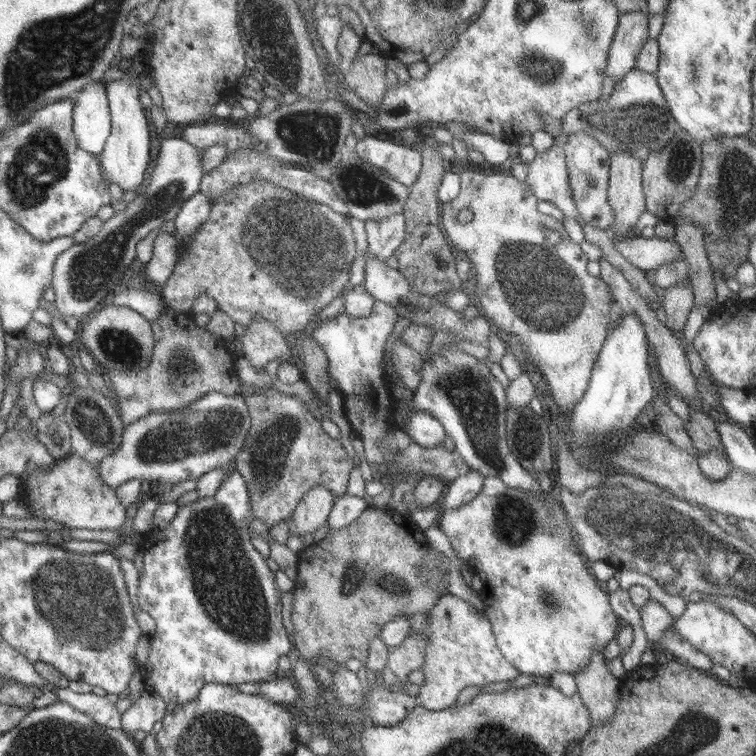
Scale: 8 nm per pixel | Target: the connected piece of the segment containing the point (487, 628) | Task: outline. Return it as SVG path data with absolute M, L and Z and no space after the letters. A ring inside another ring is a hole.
M448 594L439 597L429 616L432 618L428 620L428 626L424 628L425 634L427 634L427 654L421 668L424 673L424 684L418 690L418 706L423 706L434 712L441 711L452 707L458 694L466 686L482 687L491 682L513 681L520 676L519 669L510 663L498 647L498 638L495 636L494 628L484 612L478 612L465 600Z

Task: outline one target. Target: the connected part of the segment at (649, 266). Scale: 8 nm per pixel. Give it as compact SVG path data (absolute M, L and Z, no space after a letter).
M633 236L632 238L621 238L621 240L613 238L613 243L630 264L648 274L653 273L667 262L678 261L679 256L683 254L681 246L674 238L667 240L657 236L649 239Z

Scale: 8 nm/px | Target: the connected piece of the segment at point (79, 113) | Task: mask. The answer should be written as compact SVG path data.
M102 83L87 85L74 95L73 128L79 148L99 155L111 136L111 109Z

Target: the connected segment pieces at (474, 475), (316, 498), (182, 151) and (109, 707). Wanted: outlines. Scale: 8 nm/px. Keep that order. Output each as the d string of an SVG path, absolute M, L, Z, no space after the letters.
M471 470L470 473L456 478L448 483L448 490L443 494L442 500L437 504L435 512L457 509L461 504L474 499L483 490L484 474Z
M322 485L313 487L295 508L290 534L299 537L301 534L310 534L322 528L330 518L335 500L335 494L326 487Z
M180 135L168 138L160 144L156 166L150 182L138 190L136 196L123 211L116 211L104 221L103 230L90 240L78 241L56 259L52 290L56 295L54 304L65 322L67 316L78 319L90 316L119 289L124 271L135 262L136 244L164 220L172 220L180 207L196 194L201 187L201 150L185 142Z
M68 687L51 688L57 696L57 700L67 702L73 707L76 707L76 710L88 714L88 716L91 716L94 719L94 722L108 728L121 728L121 712L107 697L98 696L93 692L75 693Z

